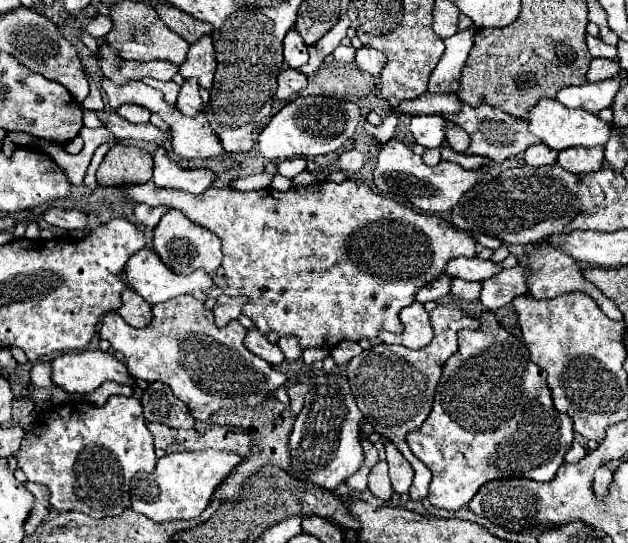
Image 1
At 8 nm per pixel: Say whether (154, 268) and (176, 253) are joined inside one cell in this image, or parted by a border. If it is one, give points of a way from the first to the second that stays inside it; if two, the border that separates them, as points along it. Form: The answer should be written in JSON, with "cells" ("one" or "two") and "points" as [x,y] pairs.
{"cells":"two","points":[[153,250],[159,255],[161,262],[165,266],[168,266],[174,273],[181,276],[188,276],[200,269],[205,269],[207,274],[214,276]]}

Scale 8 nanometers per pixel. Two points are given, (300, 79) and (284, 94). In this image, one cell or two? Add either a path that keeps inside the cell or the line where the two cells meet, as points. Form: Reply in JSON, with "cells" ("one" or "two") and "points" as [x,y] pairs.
{"cells":"one","points":[[287,75]]}

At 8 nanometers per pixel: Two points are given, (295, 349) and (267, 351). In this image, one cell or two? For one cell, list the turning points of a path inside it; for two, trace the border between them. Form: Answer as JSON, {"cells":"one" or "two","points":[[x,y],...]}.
{"cells":"two","points":[[276,344],[278,346],[278,349],[281,349],[281,352],[283,352],[286,359]]}

